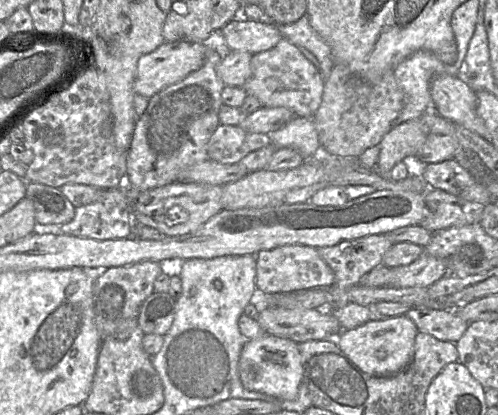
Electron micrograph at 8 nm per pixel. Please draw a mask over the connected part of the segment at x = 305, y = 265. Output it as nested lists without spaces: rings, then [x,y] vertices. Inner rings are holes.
[[[283,245],[256,254],[257,294],[269,295],[313,288],[330,287],[334,273],[321,259],[316,248],[306,245]]]

